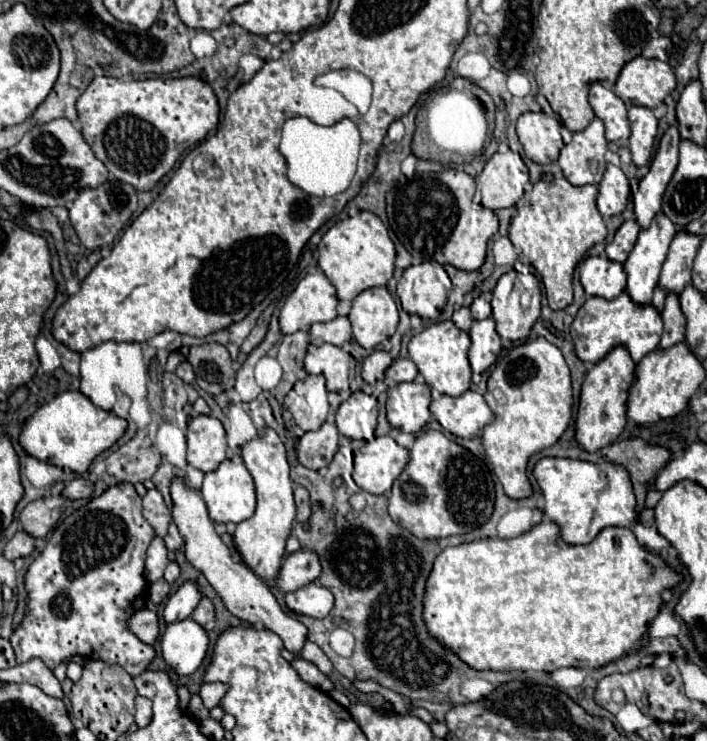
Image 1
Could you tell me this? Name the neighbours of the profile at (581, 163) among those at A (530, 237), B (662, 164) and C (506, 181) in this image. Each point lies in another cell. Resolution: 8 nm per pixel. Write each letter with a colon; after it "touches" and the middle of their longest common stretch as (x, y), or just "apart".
A: touches (579, 185)
B: apart
C: apart

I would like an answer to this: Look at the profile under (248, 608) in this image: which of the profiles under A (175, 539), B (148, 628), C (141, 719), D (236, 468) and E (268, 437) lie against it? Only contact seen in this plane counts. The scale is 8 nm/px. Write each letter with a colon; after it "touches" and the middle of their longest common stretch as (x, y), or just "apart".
A: touches (178, 532)
B: apart
C: apart
D: touches (206, 506)
E: touches (251, 570)

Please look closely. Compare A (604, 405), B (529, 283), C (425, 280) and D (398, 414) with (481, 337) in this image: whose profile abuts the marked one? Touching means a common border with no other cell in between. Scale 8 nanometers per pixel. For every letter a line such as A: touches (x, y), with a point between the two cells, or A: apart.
A: apart
B: touches (496, 329)
C: apart
D: apart

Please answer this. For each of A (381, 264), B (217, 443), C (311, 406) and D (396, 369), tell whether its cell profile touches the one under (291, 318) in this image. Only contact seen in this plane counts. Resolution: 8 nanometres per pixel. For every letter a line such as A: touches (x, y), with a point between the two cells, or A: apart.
A: touches (329, 281)
B: apart
C: apart
D: apart

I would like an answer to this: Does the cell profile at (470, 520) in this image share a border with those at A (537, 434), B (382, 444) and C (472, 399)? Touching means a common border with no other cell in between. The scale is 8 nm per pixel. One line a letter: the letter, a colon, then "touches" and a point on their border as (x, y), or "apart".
A: touches (488, 465)
B: touches (402, 469)
C: touches (446, 432)

